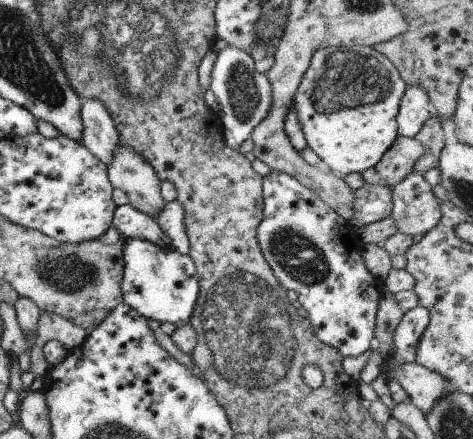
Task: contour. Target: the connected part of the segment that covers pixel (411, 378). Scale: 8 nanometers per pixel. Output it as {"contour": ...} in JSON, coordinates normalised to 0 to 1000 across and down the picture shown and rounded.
{"contour":[[[877,825],[835,834],[831,856],[860,895],[867,918],[896,945],[928,909],[962,886],[928,850],[905,845]]]}

